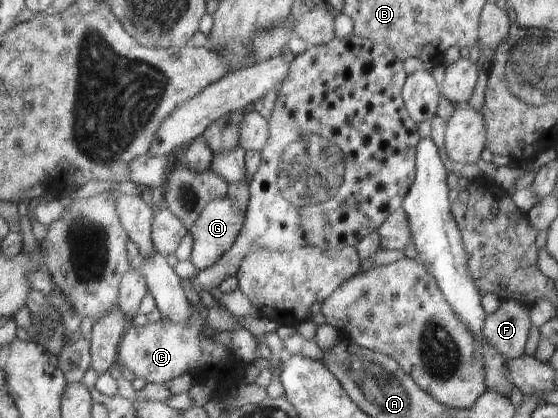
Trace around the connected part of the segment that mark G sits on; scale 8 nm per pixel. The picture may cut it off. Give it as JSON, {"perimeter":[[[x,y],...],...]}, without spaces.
{"perimeter":[[[228,195],[212,199],[201,212],[190,231],[193,236],[193,246],[190,261],[197,270],[211,268],[217,260],[228,253],[236,243],[242,228],[245,215],[241,204],[234,202]]]}

